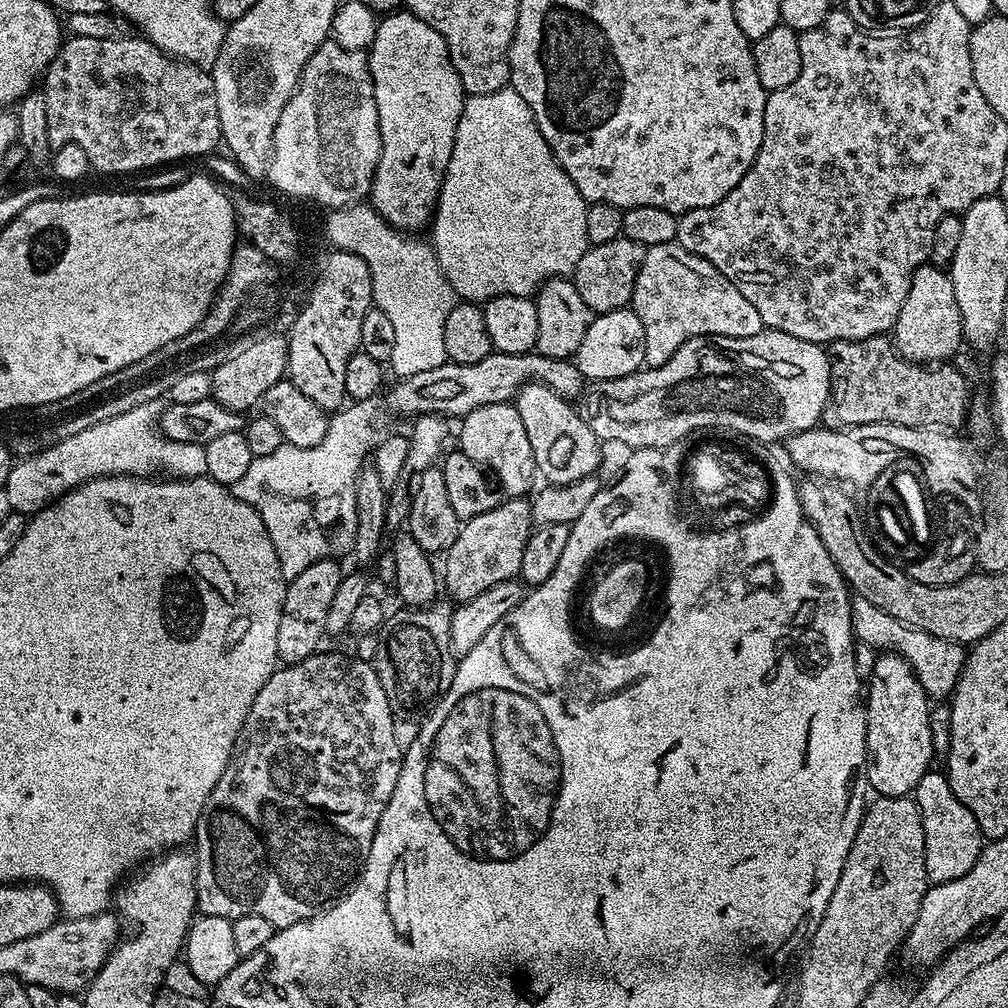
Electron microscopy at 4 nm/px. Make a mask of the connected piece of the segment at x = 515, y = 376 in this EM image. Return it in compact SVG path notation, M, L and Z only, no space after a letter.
M494 350L486 358L482 358L482 362L474 362L473 364L446 362L434 370L425 370L422 374L403 377L399 382L396 382L400 384L393 386L392 393L388 396L388 404L394 411L401 412L404 416L410 416L409 418L417 418L419 416L438 416L443 418L456 416L455 418L462 418L466 414L478 410L478 406L507 404L515 401L516 393L519 392L520 387L529 382L545 384L550 390L554 390L559 396L565 398L579 397L586 384L584 376L572 360L546 358L535 350L527 352L525 356L522 354L502 354Z

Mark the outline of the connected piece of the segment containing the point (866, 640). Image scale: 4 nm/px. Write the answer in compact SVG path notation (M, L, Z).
M861 596L852 600L852 634L859 643L868 644L877 650L887 650L899 656L905 664L909 664L929 698L948 698L955 692L966 659L965 649L961 645L934 638L930 634L911 628L909 624L898 622L898 618L890 618L886 610L878 610L874 602L866 602L866 598Z

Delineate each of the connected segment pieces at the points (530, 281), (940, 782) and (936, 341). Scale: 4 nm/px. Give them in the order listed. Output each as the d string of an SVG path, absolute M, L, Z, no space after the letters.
M511 86L498 90L494 94L478 94L468 96L464 102L462 118L458 122L458 134L454 138L454 150L450 154L448 169L440 187L440 197L436 203L436 215L432 217L430 225L430 243L436 253L436 261L440 264L442 274L448 284L456 291L457 297L464 302L483 302L495 296L527 296L531 297L546 280L568 278L575 273L578 262L582 262L582 254L588 249L586 238L586 210L589 201L582 198L578 186L562 170L556 161L556 155L550 150L546 138L542 138L542 130L538 130L538 122L526 106L526 98L515 92Z
M929 770L918 782L914 799L922 818L926 874L932 884L941 884L954 882L954 878L962 878L962 874L972 869L986 841L980 834L978 822L974 822L974 814L970 814L970 810L958 802L954 790L950 790L947 775L943 771L936 771Z
M927 263L914 273L906 302L902 302L902 314L898 314L896 319L894 343L901 356L925 366L951 361L960 344L965 343L958 298L954 298L952 277L945 269Z

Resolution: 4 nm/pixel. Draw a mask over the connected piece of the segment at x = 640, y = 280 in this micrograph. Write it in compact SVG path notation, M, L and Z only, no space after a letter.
M675 242L654 246L644 253L644 261L634 282L630 305L638 314L644 331L644 362L649 368L662 366L690 338L699 336L729 336L750 338L750 334L765 331L758 310L746 302L742 290L726 278L710 262L698 254L690 254Z

